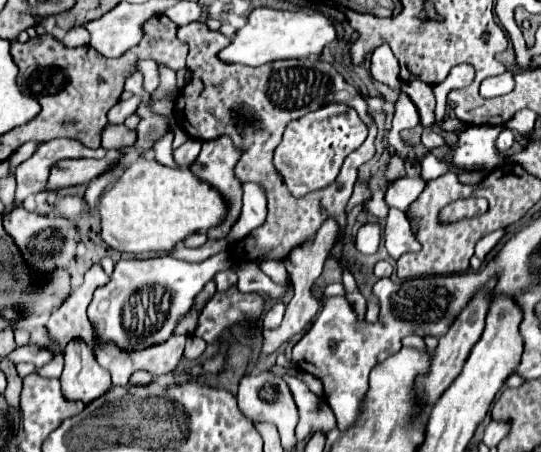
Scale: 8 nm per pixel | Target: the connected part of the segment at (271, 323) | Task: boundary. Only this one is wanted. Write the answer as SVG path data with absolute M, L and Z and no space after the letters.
M275 302L273 306L269 306L269 310L263 314L263 328L265 330L275 330L285 314L285 304L283 302Z

